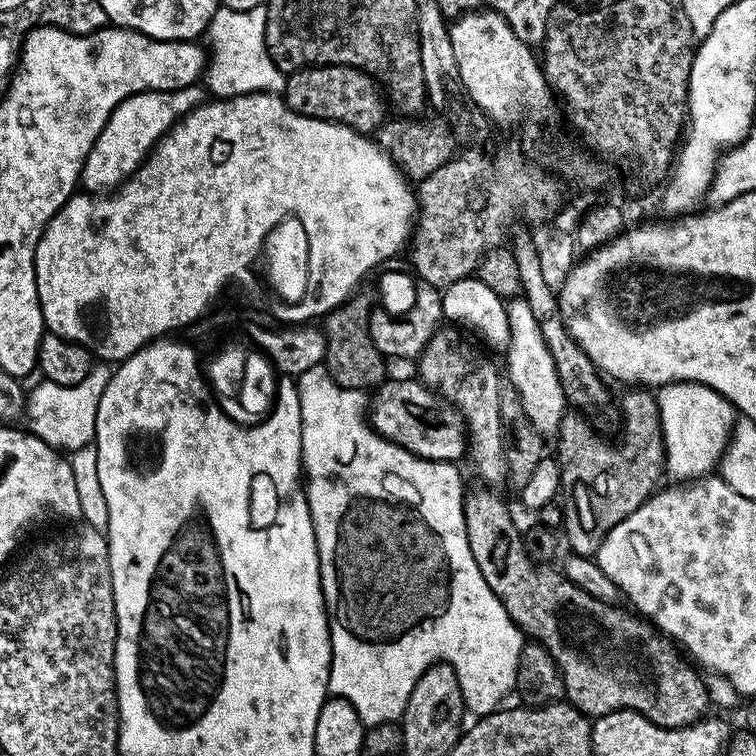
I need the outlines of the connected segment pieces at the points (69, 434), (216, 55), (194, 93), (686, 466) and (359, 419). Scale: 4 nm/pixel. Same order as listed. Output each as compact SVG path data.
M100 362L92 367L90 374L78 382L78 386L58 386L54 382L41 379L26 396L26 420L29 420L32 435L61 453L76 452L93 443L96 439L96 419L98 402L106 394L113 369L107 363Z
M224 5L217 7L206 29L206 41L210 46L204 75L205 89L215 99L232 99L252 92L283 93L287 75L278 70L266 46L267 8L264 5L240 11Z
M199 83L173 92L139 92L123 100L110 114L102 134L98 134L86 158L83 187L88 187L85 189L92 194L104 194L119 188L143 166L144 159L152 153L156 143L175 126L176 121L187 112L193 112L200 107L205 100L205 89Z
M689 380L663 385L655 397L660 411L660 429L664 435L667 475L672 475L676 482L691 482L709 475L719 465L738 418L732 403L710 386Z
M323 366L306 370L306 374L302 374L296 380L296 389L300 395L302 414L300 463L302 476L306 481L310 518L314 522L314 534L318 542L320 585L328 610L328 629L332 647L332 665L328 679L329 693L333 697L348 700L365 726L396 722L403 717L406 702L410 698L410 690L414 690L418 678L422 678L422 674L430 665L443 662L452 667L454 674L458 674L458 682L464 695L464 707L469 713L476 712L472 714L482 717L497 711L502 704L500 699L508 691L511 693L515 689L518 658L526 640L522 635L522 629L512 621L510 614L506 614L494 590L486 586L486 578L482 578L482 570L478 570L478 562L474 562L464 517L466 488L459 470L456 469L457 465L446 460L423 460L420 456L410 454L402 446L382 438L366 419L365 393L359 388L347 388L334 382L327 368Z

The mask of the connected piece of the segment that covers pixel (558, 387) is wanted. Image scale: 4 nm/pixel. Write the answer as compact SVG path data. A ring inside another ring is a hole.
M519 295L507 301L507 306L506 318L510 322L510 342L506 349L507 379L518 390L518 396L522 398L522 410L526 410L534 430L544 438L555 437L566 411L566 401L554 358L550 358L550 350L546 350L546 338L542 338L542 330L538 330L530 302Z

